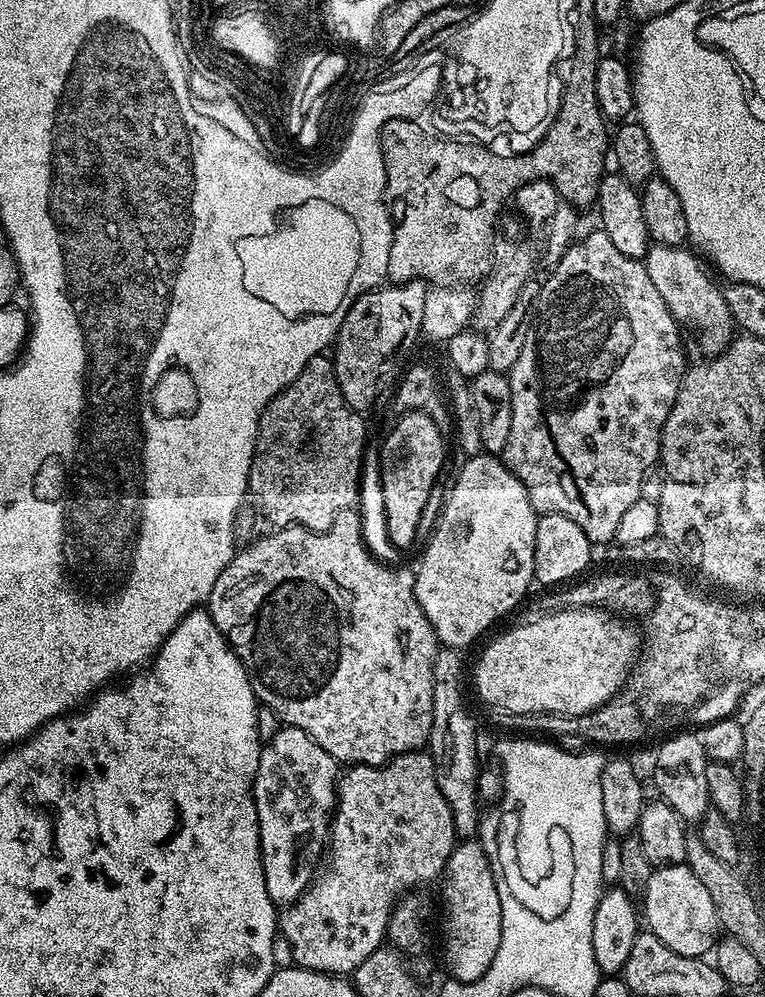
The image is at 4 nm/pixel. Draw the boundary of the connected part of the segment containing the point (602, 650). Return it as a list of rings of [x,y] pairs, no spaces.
[[[601,607],[592,608],[561,608],[547,613],[549,616],[540,616],[537,620],[532,620],[529,624],[520,624],[517,628],[512,628],[509,632],[504,632],[484,653],[480,656],[480,661],[476,664],[476,692],[488,704],[493,704],[500,712],[513,712],[514,714],[532,715],[534,712],[550,712],[558,716],[581,716],[587,712],[593,712],[602,707],[610,698],[623,688],[628,680],[628,674],[632,671],[638,657],[642,652],[642,636],[636,633],[636,628],[632,624],[627,624],[619,615]]]

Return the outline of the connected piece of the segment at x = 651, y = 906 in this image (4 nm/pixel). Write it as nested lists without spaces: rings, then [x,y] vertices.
[[[687,864],[655,869],[650,878],[650,886],[646,886],[644,891],[642,903],[643,919],[644,916],[648,919],[647,931],[666,942],[670,950],[704,958],[715,949],[721,927],[714,910],[714,898],[710,898],[706,886],[702,886],[698,878],[694,878]]]

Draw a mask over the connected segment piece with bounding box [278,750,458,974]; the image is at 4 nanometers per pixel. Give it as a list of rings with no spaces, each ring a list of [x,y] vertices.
[[[417,750],[415,752],[404,752],[401,756],[394,756],[386,764],[378,768],[371,768],[368,764],[357,764],[349,767],[348,772],[339,777],[338,791],[336,793],[336,807],[332,814],[330,825],[330,835],[327,837],[327,847],[332,847],[332,853],[324,860],[324,869],[315,873],[311,885],[304,889],[300,898],[293,904],[287,905],[278,916],[278,932],[288,943],[288,952],[292,955],[291,963],[298,968],[309,968],[311,972],[326,972],[329,974],[351,974],[374,950],[378,950],[385,943],[388,935],[388,923],[392,917],[392,910],[401,899],[402,891],[412,890],[415,884],[428,884],[432,879],[443,877],[444,867],[448,864],[448,859],[453,850],[456,849],[458,837],[454,826],[454,814],[450,814],[450,806],[446,806],[446,798],[442,798],[442,790],[438,790],[438,778],[436,777],[436,767],[432,761],[432,753],[427,750]]]

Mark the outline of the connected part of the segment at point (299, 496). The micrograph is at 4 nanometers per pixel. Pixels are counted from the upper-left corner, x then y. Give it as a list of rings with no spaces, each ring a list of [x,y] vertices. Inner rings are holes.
[[[324,354],[310,358],[310,362],[302,366],[302,374],[298,374],[290,386],[282,389],[264,407],[256,431],[256,452],[250,462],[248,492],[272,526],[277,529],[295,526],[309,528],[311,532],[325,532],[342,510],[357,507],[366,449],[364,419],[361,413],[349,406],[346,398],[342,398],[334,366]]]

